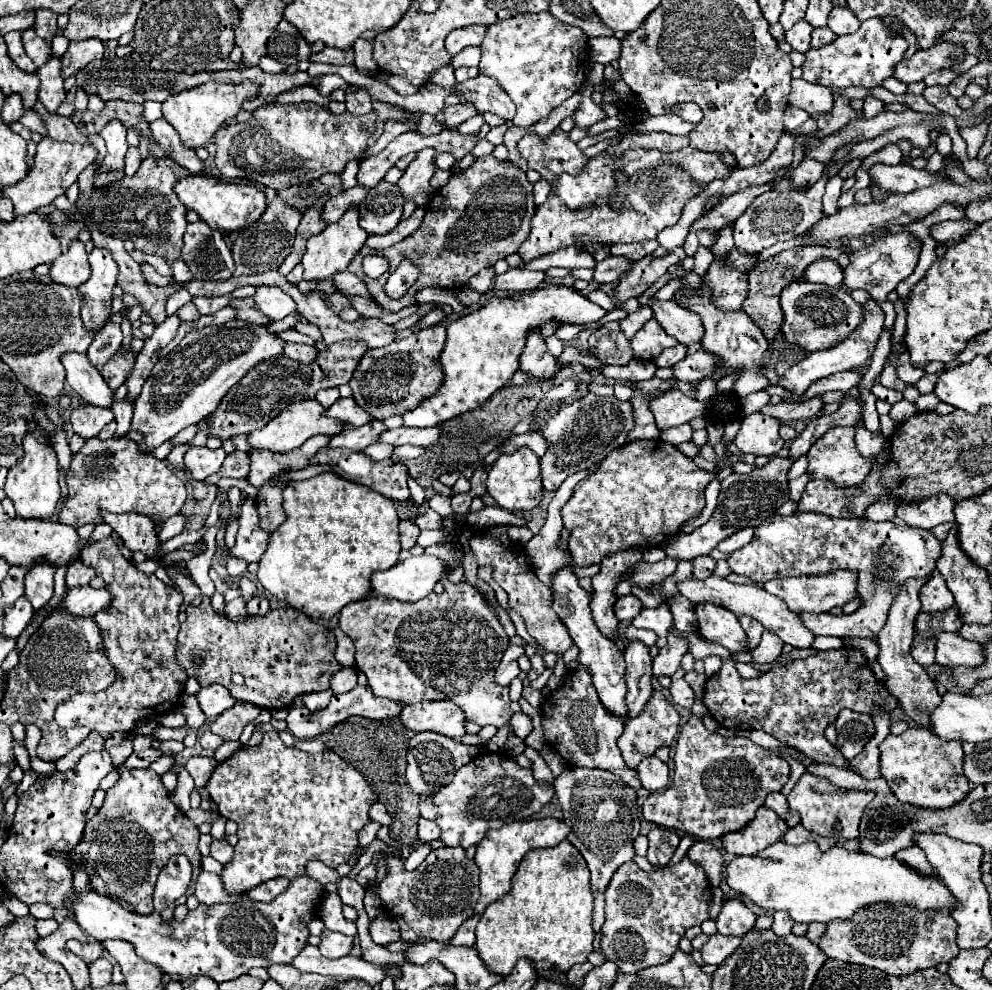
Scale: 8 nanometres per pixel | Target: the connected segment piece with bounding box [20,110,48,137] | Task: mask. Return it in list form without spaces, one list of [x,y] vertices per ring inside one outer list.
[[[28,110],[25,112],[20,118],[20,123],[32,132],[39,133],[42,137],[48,135],[42,118],[34,110]]]

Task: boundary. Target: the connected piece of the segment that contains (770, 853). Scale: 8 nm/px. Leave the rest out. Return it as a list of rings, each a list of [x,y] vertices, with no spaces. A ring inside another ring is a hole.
[[[779,841],[758,855],[735,856],[727,866],[727,884],[733,892],[747,896],[759,908],[769,912],[785,910],[795,922],[829,922],[849,918],[861,906],[873,902],[905,902],[917,910],[951,914],[955,898],[939,878],[921,876],[897,858],[875,858],[859,850],[833,846],[821,852],[815,842],[789,846]]]

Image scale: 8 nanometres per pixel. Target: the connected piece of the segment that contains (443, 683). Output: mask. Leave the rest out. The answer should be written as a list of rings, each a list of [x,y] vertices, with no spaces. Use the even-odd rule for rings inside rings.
[[[445,582],[441,594],[429,594],[413,604],[401,604],[401,600],[385,600],[381,596],[351,602],[339,614],[339,628],[353,640],[357,648],[357,668],[367,676],[367,684],[375,696],[395,700],[403,706],[421,700],[453,700],[461,706],[467,720],[479,726],[493,724],[501,728],[509,722],[513,714],[509,708],[509,690],[493,680],[497,664],[509,646],[509,636],[485,598],[467,582]]]

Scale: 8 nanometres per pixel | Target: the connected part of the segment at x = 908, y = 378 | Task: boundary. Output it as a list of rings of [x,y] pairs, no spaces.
[[[905,362],[905,364],[899,364],[899,366],[897,366],[897,376],[899,376],[903,382],[907,382],[907,384],[915,384],[919,378],[925,376],[925,372],[923,372],[919,366],[913,366],[913,364]]]

